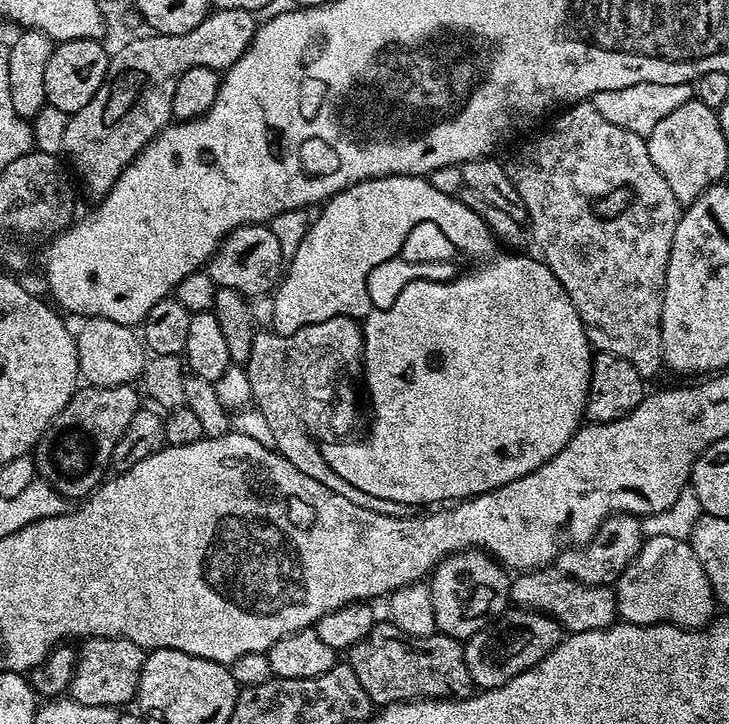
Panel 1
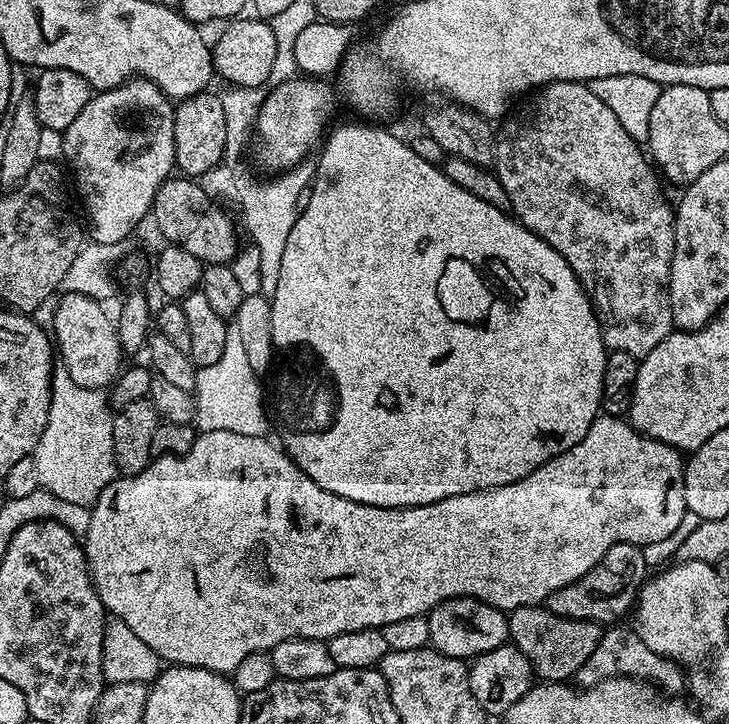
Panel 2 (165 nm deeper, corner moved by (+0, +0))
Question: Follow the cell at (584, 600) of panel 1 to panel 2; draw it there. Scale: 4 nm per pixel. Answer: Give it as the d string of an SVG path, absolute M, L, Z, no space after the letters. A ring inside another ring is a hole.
M546 606L515 608L507 613L508 638L532 667L532 675L540 682L568 682L580 667L598 650L602 635L601 625L589 620L570 620L554 615Z

